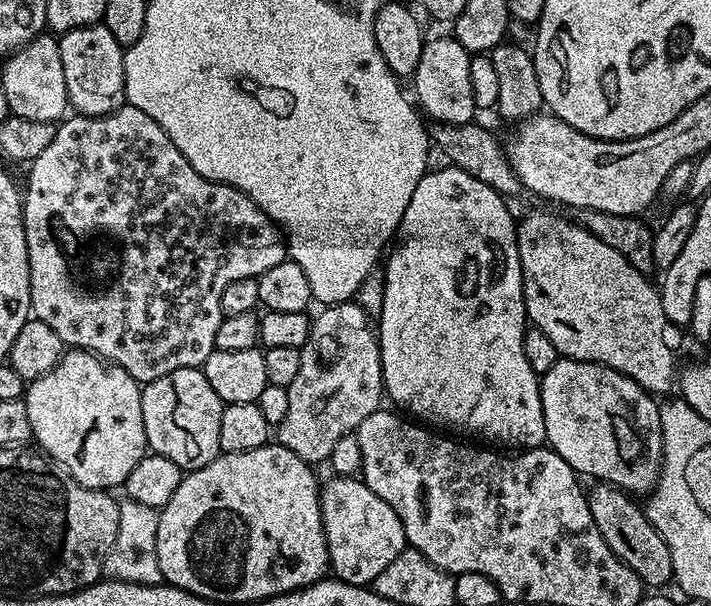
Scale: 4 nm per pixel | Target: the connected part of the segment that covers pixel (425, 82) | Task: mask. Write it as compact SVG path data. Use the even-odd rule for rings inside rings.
M445 34L437 40L429 39L418 60L418 70L414 77L416 83L415 99L420 99L419 107L429 112L444 126L468 125L473 123L478 109L474 102L474 90L470 86L470 62L472 56L451 35Z

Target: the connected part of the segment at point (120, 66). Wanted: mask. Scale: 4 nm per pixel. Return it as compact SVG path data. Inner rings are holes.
M103 22L83 24L63 33L58 40L62 54L62 70L66 74L69 105L81 116L104 116L125 103L125 49L106 30Z

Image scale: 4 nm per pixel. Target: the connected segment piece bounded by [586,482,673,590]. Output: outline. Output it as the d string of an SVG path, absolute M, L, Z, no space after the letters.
M603 482L593 483L593 488L587 489L588 505L590 506L590 514L594 518L594 522L598 526L598 530L602 530L602 538L606 538L606 546L610 546L610 550L614 550L614 554L624 564L630 566L643 583L652 590L660 590L664 583L673 579L672 575L672 559L670 558L670 550L666 546L666 542L658 534L658 530L649 522L645 509L639 508L635 504L633 497L625 492L623 488L615 487L611 484Z

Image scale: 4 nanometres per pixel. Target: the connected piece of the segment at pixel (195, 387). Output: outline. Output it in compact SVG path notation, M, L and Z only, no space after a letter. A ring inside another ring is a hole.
M183 368L174 370L157 380L149 380L140 389L142 402L142 426L146 426L148 447L155 455L168 458L185 473L198 470L209 464L215 456L221 455L218 442L218 429L222 426L222 410L224 401L214 394L214 386L206 382L200 368Z

